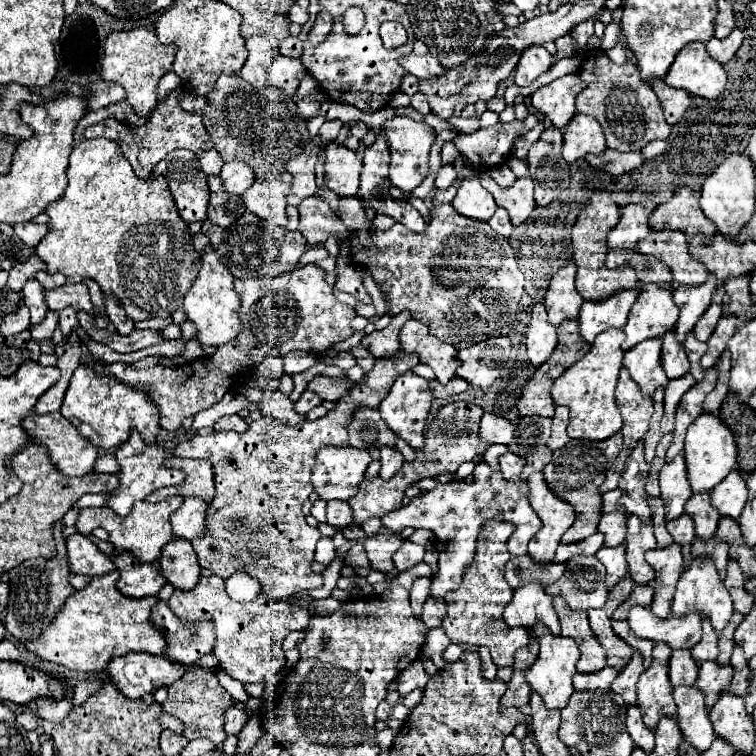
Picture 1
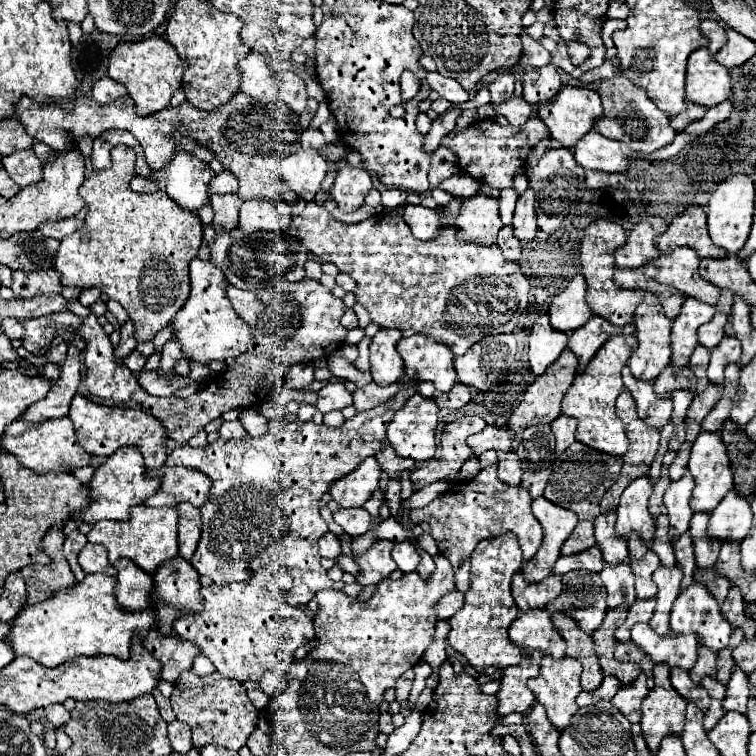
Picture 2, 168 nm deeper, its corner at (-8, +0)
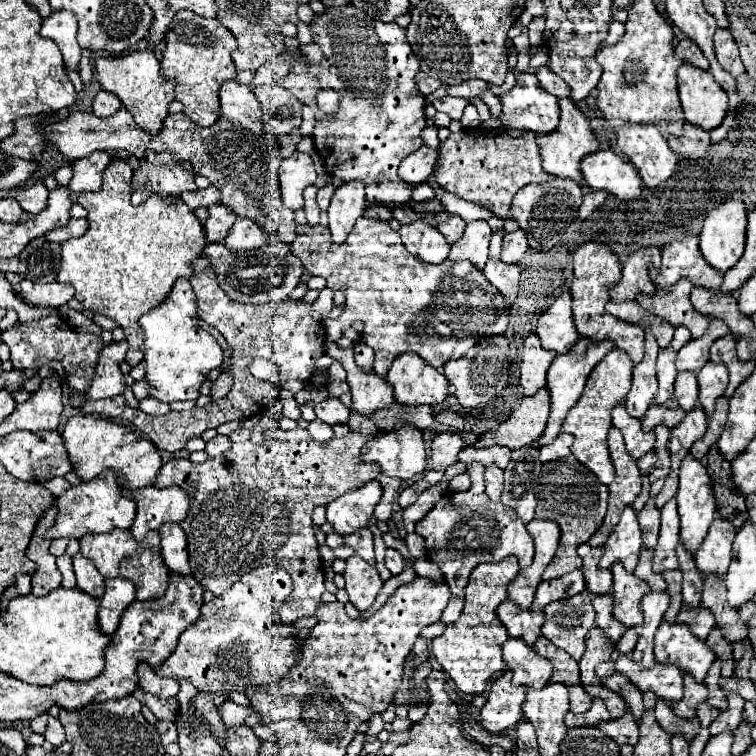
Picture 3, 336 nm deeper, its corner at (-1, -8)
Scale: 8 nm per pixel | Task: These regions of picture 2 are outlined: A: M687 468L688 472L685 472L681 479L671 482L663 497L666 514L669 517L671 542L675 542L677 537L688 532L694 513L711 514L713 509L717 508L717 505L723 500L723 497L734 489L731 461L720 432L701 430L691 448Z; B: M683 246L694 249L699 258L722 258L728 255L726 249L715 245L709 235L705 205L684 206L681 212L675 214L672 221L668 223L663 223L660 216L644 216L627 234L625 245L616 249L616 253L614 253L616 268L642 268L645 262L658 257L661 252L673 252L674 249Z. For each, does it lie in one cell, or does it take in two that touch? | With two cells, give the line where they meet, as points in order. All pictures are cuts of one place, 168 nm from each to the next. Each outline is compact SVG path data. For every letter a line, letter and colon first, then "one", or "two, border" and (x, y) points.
A: two, border (688, 472), (693, 479), (689, 504), (694, 512)
B: two, border (667, 223), (665, 228), (653, 239), (653, 242), (662, 251)

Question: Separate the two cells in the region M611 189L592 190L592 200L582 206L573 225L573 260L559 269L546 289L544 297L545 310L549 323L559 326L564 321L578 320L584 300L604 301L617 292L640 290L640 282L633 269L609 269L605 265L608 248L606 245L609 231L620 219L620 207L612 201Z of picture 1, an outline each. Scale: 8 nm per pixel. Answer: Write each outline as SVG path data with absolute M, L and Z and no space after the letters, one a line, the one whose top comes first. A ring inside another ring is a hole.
M611 189L592 190L592 200L582 206L573 225L573 260L576 266L576 288L587 301L604 301L617 292L640 290L640 282L633 269L609 269L605 265L608 248L606 245L609 231L620 219L620 207L612 201Z
M574 260L563 265L550 281L544 297L549 323L559 326L564 321L578 320L584 299L576 288Z

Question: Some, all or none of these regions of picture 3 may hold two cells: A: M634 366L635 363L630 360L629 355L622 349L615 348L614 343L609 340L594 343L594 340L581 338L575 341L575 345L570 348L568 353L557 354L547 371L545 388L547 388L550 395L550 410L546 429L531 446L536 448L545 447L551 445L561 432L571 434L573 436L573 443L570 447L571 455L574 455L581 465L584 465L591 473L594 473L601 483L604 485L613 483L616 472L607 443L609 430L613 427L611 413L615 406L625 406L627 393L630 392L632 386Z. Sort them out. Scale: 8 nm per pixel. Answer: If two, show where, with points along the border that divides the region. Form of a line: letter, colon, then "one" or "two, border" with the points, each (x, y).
A: two, border (614, 348), (589, 372), (579, 399), (562, 421), (561, 429), (563, 431)

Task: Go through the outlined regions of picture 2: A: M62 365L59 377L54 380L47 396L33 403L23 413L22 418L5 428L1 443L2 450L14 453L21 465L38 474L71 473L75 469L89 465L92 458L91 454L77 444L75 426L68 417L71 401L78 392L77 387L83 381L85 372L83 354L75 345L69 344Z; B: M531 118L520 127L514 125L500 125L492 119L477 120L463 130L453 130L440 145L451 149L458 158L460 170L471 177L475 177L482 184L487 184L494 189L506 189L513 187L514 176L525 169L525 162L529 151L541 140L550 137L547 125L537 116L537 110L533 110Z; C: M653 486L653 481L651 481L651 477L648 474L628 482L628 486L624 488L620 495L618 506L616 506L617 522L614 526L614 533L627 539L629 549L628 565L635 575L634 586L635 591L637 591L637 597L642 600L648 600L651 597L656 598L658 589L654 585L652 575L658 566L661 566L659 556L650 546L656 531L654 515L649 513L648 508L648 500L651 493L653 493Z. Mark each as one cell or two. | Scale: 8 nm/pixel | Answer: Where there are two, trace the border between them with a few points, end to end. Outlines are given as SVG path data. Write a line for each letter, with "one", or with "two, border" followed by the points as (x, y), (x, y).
A: two, border (67, 416), (47, 418), (40, 421), (30, 421), (21, 418)
B: one
C: two, border (626, 538), (634, 531), (649, 544)

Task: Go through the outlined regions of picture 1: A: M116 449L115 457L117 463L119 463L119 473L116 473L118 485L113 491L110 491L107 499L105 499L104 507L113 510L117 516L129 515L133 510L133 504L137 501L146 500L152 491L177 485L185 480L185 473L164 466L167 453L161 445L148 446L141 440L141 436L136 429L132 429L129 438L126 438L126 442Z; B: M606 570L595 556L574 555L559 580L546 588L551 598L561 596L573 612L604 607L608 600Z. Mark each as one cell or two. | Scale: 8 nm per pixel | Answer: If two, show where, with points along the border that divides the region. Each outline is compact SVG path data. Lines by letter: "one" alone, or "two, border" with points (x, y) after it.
A: one
B: one

